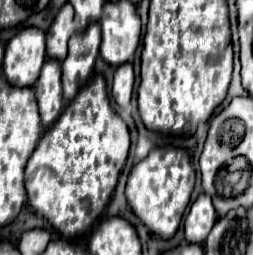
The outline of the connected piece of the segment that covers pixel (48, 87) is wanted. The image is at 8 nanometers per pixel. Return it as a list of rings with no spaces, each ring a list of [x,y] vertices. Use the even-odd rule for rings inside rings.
[[[47,59],[47,65],[43,65],[43,73],[33,89],[39,103],[41,123],[43,127],[51,127],[65,107],[61,89],[61,63]]]

